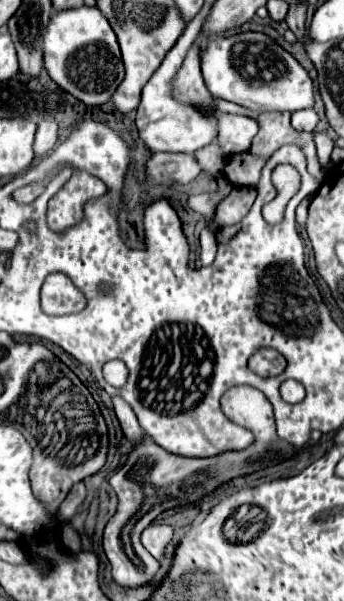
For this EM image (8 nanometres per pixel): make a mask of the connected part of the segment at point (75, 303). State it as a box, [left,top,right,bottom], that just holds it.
[41,273,87,315]

